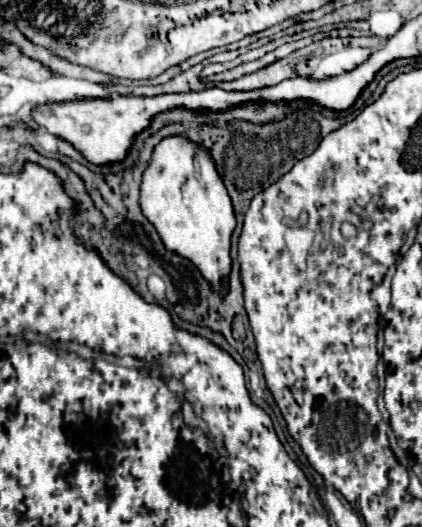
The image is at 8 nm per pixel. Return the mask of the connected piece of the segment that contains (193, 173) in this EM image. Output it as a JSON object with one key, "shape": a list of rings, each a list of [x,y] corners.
{"shape":[[[185,136],[163,138],[143,172],[141,210],[157,228],[167,250],[191,260],[211,286],[225,294],[231,272],[231,234],[235,228],[233,204],[207,148]]]}

